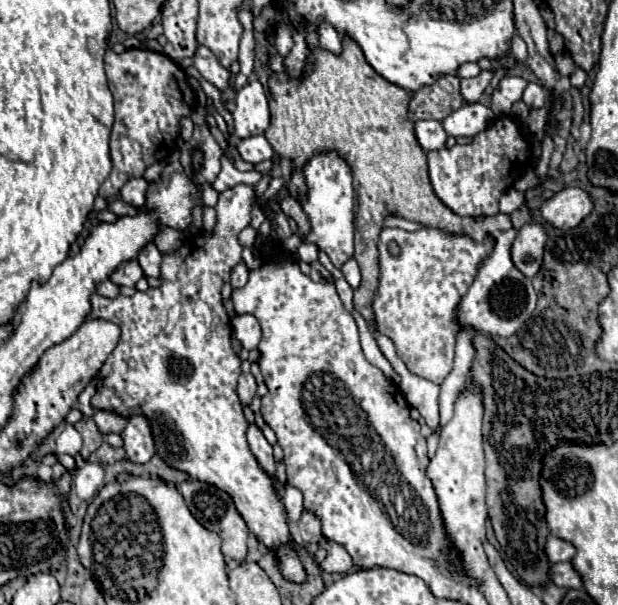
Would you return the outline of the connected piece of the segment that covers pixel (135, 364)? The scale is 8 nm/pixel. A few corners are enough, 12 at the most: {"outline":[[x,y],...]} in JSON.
{"outline":[[255,188],[159,288],[91,296],[121,326],[93,408],[151,420],[157,454],[233,498],[283,578],[307,582],[255,462],[221,288]]}

